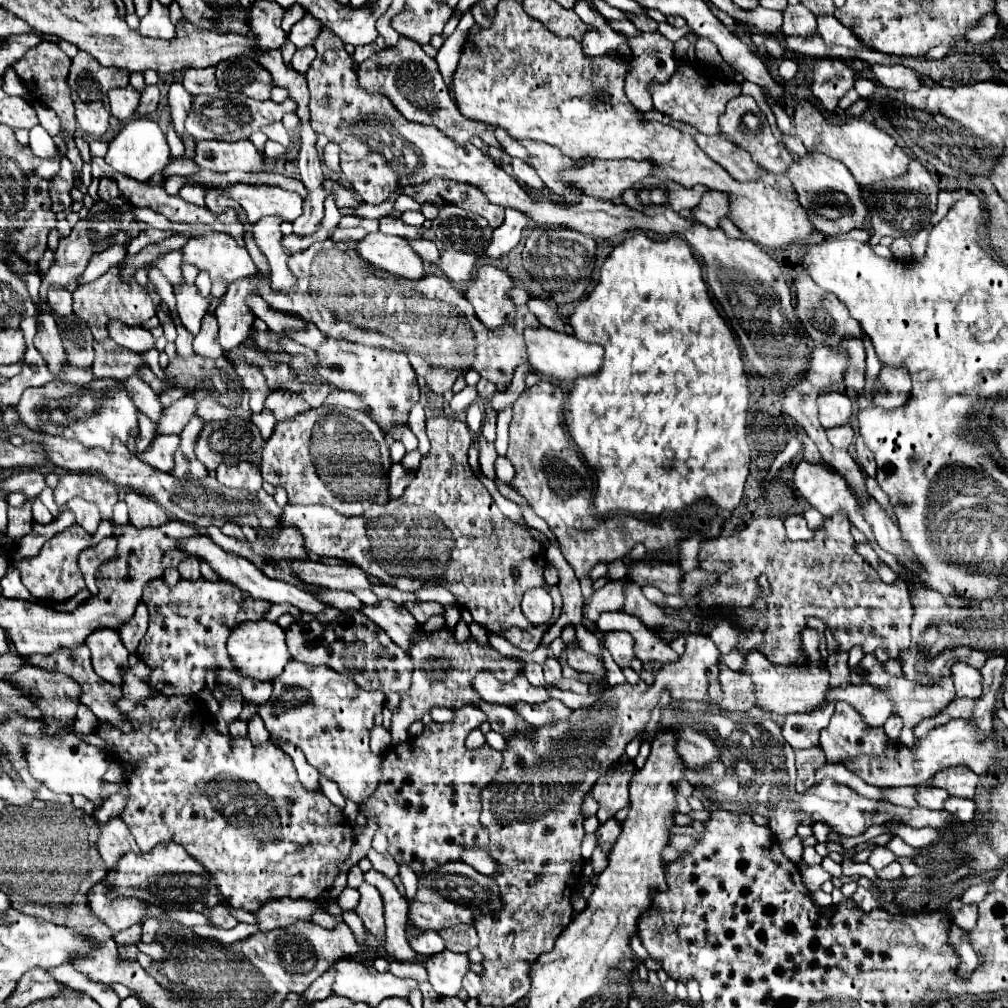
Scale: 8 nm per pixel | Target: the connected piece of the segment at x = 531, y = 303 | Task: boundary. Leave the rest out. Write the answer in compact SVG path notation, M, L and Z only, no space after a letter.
M530 298L528 300L528 310L538 318L538 322L546 328L552 328L552 330L558 330L558 332L566 332L570 334L572 328L568 326L568 322L558 314L556 308L548 306L546 302L538 300L538 298Z

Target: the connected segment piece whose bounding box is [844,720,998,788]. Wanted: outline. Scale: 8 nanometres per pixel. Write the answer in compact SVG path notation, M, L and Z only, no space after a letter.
M950 720L948 724L934 726L924 738L916 738L914 744L916 744L916 748L908 750L902 744L888 740L884 754L858 756L858 758L846 760L844 764L856 776L860 776L864 782L868 782L872 786L882 786L882 788L916 786L916 784L924 784L930 776L934 776L936 772L950 768L950 766L966 766L972 772L976 772L978 776L984 776L992 756L998 752L996 742L992 738L986 738L984 742L976 742L974 726L968 720Z

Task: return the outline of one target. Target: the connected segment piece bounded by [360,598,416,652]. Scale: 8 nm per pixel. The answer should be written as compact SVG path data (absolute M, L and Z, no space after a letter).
M380 598L374 604L362 604L360 612L366 614L372 622L376 622L402 650L408 652L410 634L414 632L416 622L404 606L400 606L392 600Z

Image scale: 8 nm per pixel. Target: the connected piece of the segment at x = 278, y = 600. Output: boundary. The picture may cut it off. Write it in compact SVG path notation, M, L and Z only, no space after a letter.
M194 534L194 538L182 538L182 550L186 550L186 554L194 554L198 556L200 560L208 562L218 574L222 580L238 586L242 592L250 594L252 598L262 598L262 600L268 600L268 602L274 602L274 604L282 604L282 602L290 602L292 606L296 606L298 610L302 612L310 612L310 614L318 614L324 610L324 604L320 604L312 594L306 594L302 590L298 590L296 586L292 584L286 584L282 580L272 580L268 578L264 572L260 572L250 560L238 556L238 554L232 554L232 552L226 552L222 550L218 544L214 544L206 534Z

